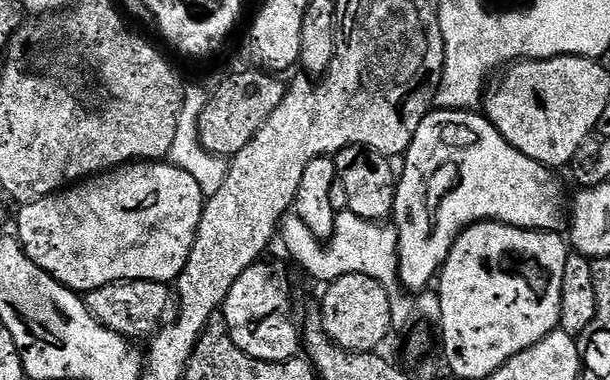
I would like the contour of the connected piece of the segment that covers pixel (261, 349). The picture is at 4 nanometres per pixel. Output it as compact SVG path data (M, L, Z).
M265 263L252 264L237 279L235 286L231 286L231 294L227 294L223 305L223 324L243 354L256 360L282 364L298 355L303 336L299 324L293 321L293 296L289 293L288 274L273 264Z

